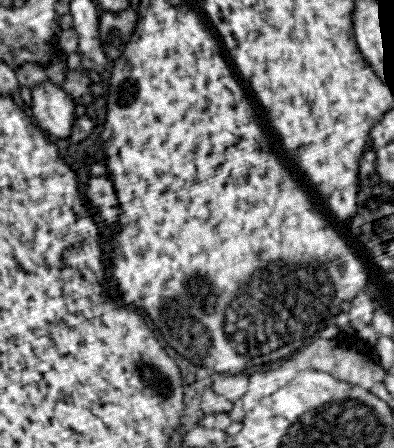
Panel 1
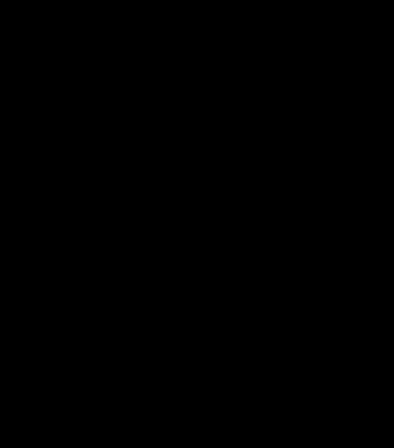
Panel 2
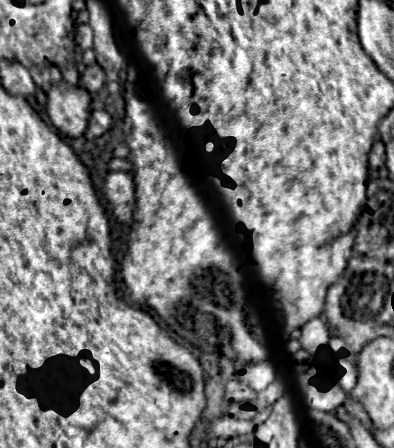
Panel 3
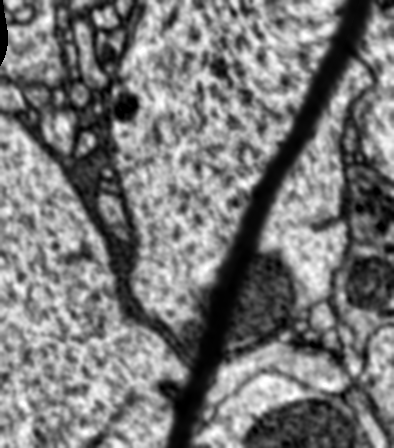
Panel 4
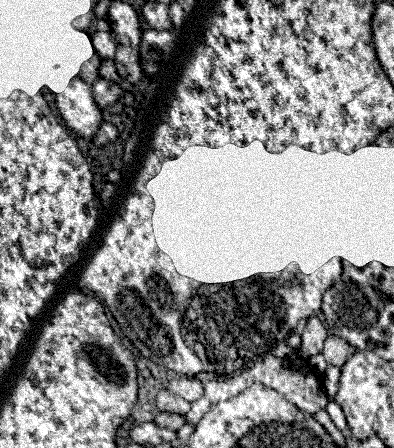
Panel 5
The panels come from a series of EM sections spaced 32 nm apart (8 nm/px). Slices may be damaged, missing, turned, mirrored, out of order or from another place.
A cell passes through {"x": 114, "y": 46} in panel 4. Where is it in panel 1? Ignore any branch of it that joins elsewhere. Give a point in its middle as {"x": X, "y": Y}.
{"x": 116, "y": 29}

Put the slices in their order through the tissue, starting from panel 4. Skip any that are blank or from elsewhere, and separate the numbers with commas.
4, 3, 1, 5

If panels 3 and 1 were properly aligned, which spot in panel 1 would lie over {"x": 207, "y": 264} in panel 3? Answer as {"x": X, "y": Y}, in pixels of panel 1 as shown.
{"x": 195, "y": 265}

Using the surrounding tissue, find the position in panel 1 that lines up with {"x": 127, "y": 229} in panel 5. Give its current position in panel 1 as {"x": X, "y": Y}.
{"x": 166, "y": 238}

